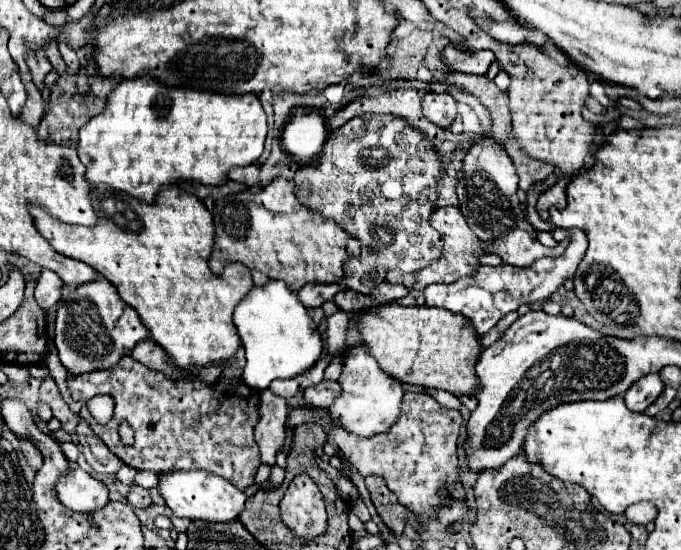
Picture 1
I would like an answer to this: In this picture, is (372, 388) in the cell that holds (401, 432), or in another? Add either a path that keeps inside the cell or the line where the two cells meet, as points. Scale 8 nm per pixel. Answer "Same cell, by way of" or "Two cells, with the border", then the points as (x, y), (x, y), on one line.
Two cells, with the border (371, 437), (382, 434), (390, 430), (391, 426), (394, 426), (397, 418), (399, 418), (399, 414), (402, 414), (404, 392)

